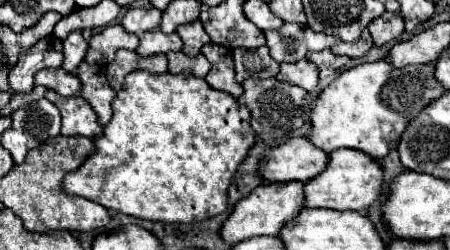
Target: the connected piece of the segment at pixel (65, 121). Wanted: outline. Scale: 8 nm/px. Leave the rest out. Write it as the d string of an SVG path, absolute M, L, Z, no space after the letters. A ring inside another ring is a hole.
M46 91L46 99L52 101L62 115L62 135L84 135L84 137L98 137L102 135L102 127L96 121L94 109L86 105L86 101L78 97L62 97L54 91Z

